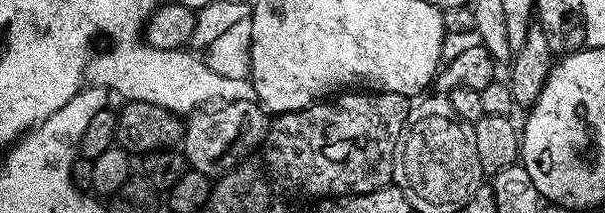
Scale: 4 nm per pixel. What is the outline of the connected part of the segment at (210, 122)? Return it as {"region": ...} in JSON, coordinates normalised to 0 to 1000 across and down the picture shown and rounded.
{"region":[[[387,460],[364,498],[327,516],[306,563],[302,662],[306,756],[317,803],[347,836],[364,836],[375,798],[383,798],[400,765],[410,737],[405,732],[410,714],[433,690],[446,577],[440,512],[423,465],[393,469]]]}

